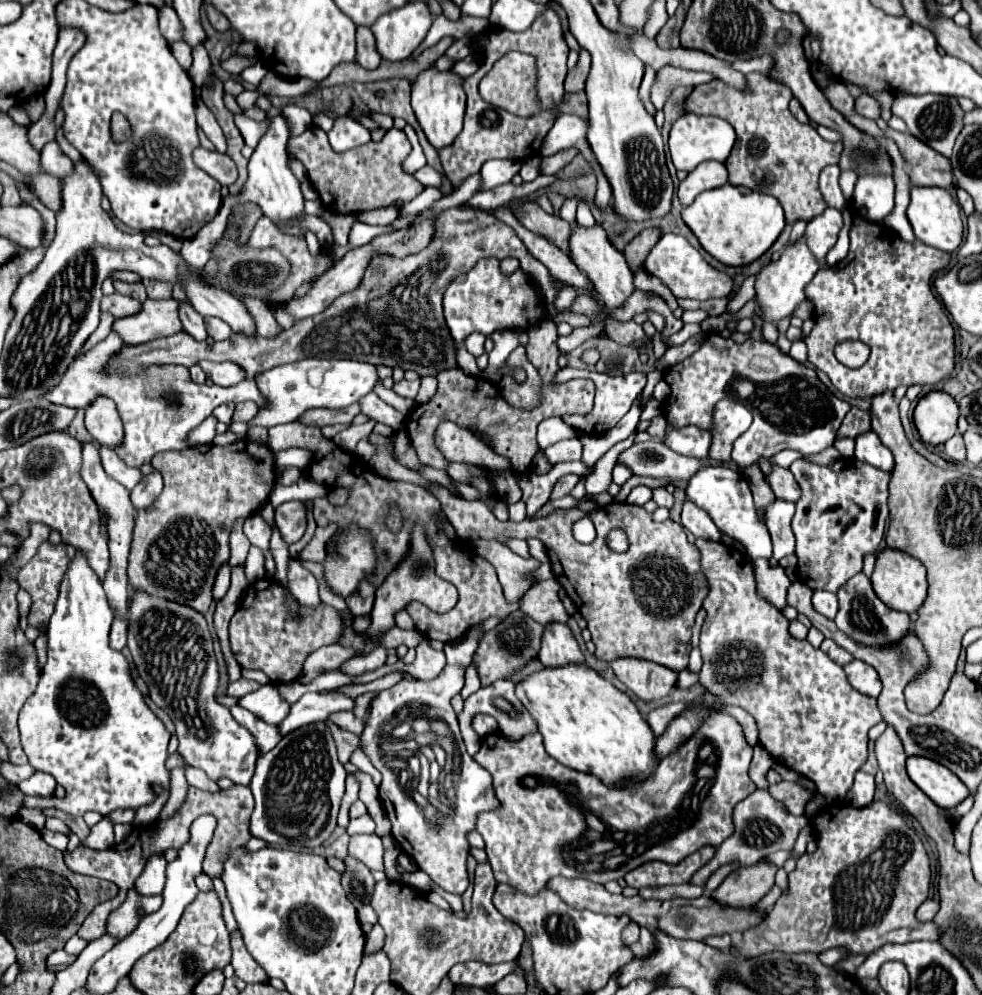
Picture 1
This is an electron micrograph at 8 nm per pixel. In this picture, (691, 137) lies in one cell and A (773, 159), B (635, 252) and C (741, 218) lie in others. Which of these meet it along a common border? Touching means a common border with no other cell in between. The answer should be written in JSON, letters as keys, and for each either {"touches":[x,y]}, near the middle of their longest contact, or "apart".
{"A":{"touches":[725,121]},"B":"apart","C":"apart"}

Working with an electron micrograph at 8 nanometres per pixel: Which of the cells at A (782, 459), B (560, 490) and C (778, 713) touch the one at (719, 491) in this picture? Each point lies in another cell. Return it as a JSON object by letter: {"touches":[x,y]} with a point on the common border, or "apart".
{"A":"apart","B":"apart","C":{"touches":[748,555]}}

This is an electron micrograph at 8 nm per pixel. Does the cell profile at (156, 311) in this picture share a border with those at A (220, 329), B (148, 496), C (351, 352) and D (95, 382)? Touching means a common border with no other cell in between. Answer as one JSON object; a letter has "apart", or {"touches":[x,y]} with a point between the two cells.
{"A":"apart","B":"apart","C":{"touches":[154,339]},"D":{"touches":[120,336]}}

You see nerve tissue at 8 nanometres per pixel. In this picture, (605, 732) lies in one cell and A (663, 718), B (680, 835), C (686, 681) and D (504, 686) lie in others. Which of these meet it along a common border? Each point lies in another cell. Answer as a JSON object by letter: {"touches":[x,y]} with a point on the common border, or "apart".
{"A":{"touches":[650,726]},"B":{"touches":[590,773]},"C":"apart","D":{"touches":[526,708]}}

